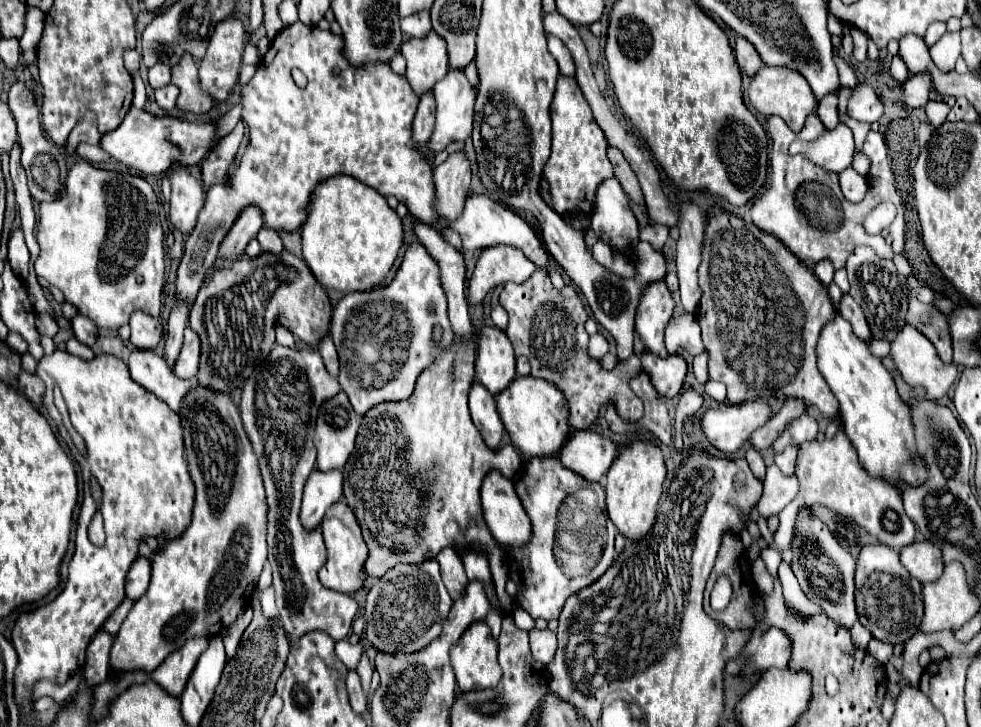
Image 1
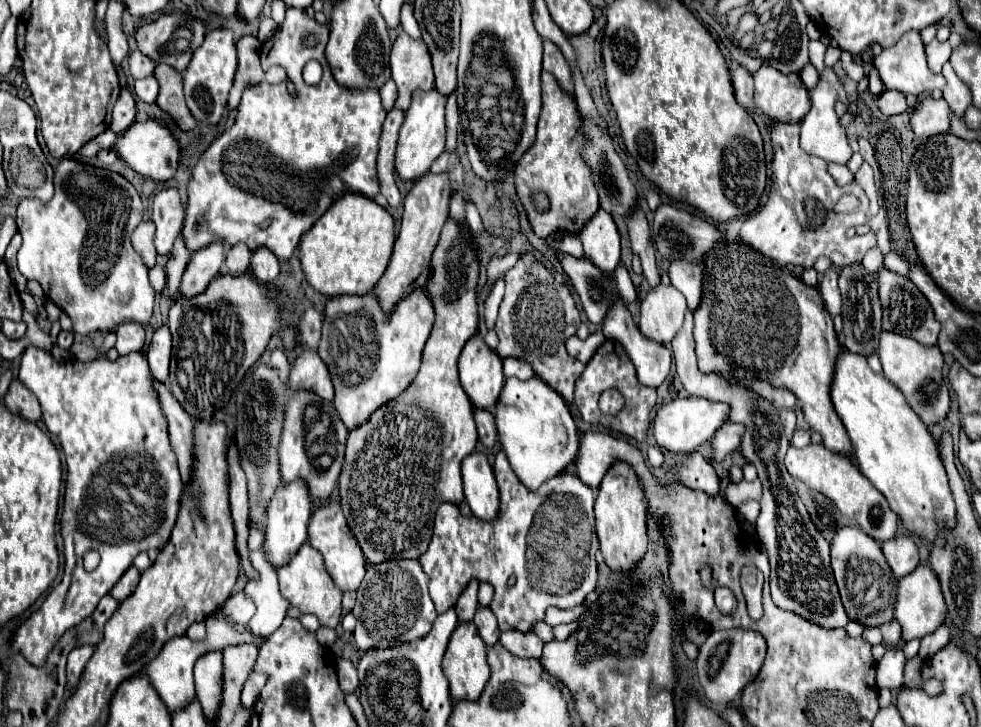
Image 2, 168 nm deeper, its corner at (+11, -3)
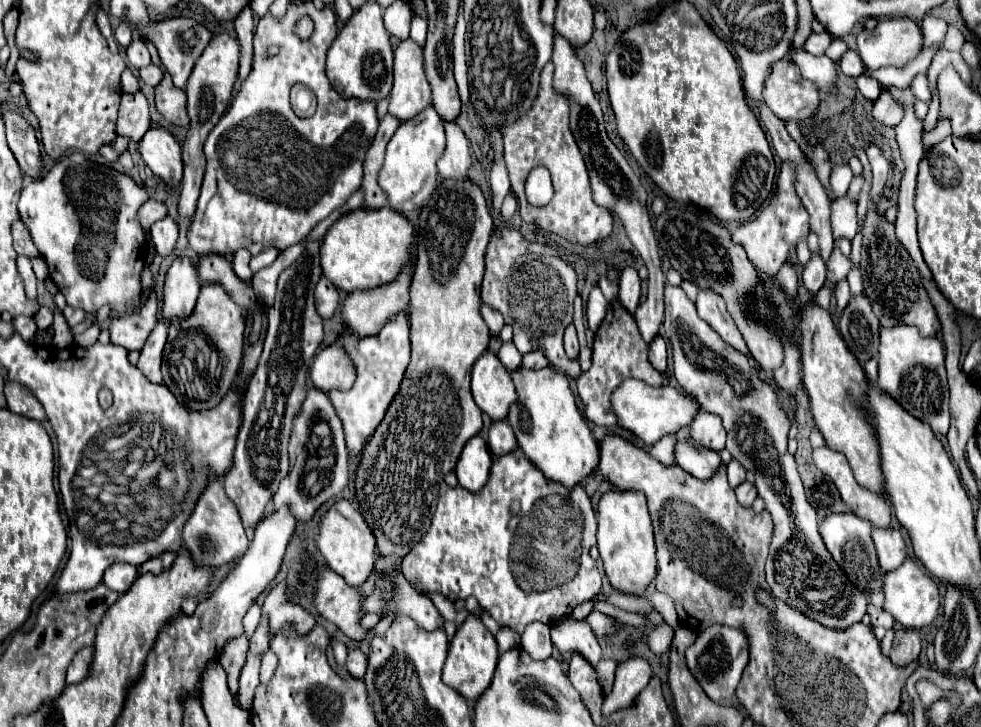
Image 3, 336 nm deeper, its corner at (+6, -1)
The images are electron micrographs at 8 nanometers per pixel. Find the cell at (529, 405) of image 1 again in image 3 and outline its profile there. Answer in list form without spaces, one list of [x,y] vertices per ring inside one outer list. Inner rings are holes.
[[[552,366],[540,370],[516,368],[512,380],[518,392],[516,402],[510,406],[508,424],[512,426],[518,446],[530,462],[542,470],[546,480],[558,482],[564,488],[574,488],[592,476],[598,468],[600,448],[594,440],[588,422],[580,414],[568,378]]]

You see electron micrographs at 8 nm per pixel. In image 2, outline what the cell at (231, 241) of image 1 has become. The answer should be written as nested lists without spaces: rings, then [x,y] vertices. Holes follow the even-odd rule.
[[[221,240],[195,252],[183,274],[181,294],[187,294],[187,296],[201,294],[209,286],[213,276],[219,274],[223,262],[225,262],[225,242]]]

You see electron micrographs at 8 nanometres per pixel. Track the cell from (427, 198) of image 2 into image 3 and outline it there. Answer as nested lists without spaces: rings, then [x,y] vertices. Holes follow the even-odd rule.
[[[414,262],[398,276],[398,280],[394,280],[392,284],[374,288],[374,290],[366,290],[366,292],[352,292],[348,294],[348,298],[342,302],[342,310],[340,310],[340,318],[344,328],[348,328],[354,336],[364,338],[370,334],[378,334],[380,328],[398,312],[408,308],[408,288],[412,282],[412,270],[414,270]]]

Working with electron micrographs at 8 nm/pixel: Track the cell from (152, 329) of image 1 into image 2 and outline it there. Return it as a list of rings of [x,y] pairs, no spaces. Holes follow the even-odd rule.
[[[127,322],[117,328],[117,344],[115,350],[119,354],[131,354],[141,350],[145,344],[145,330],[137,322]]]

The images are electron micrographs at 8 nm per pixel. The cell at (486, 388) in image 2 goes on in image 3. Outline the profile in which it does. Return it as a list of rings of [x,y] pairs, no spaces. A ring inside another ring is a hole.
[[[490,352],[482,354],[474,364],[472,394],[480,410],[486,412],[492,420],[506,418],[510,404],[516,400],[510,372]]]

